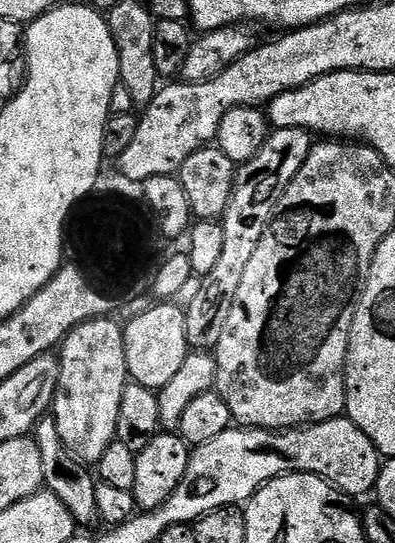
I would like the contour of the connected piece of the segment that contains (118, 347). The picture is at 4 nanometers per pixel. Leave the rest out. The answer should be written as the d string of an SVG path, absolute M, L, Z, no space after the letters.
M98 318L74 328L60 345L59 363L61 369L57 379L57 394L53 398L51 419L59 430L59 438L64 442L65 449L74 460L85 466L95 466L99 458L103 458L103 450L107 450L107 446L111 446L117 439L119 402L123 402L123 390L131 380L125 357L125 333L122 325L117 325L113 318Z

